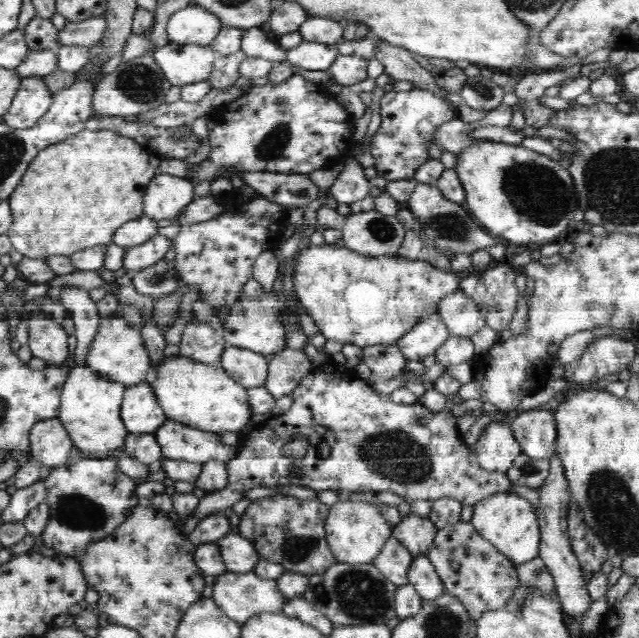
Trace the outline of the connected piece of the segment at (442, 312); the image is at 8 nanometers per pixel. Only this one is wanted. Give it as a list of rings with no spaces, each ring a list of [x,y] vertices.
[[[461,289],[441,300],[437,314],[444,320],[453,337],[470,338],[486,326],[486,315],[481,312],[479,304]]]

